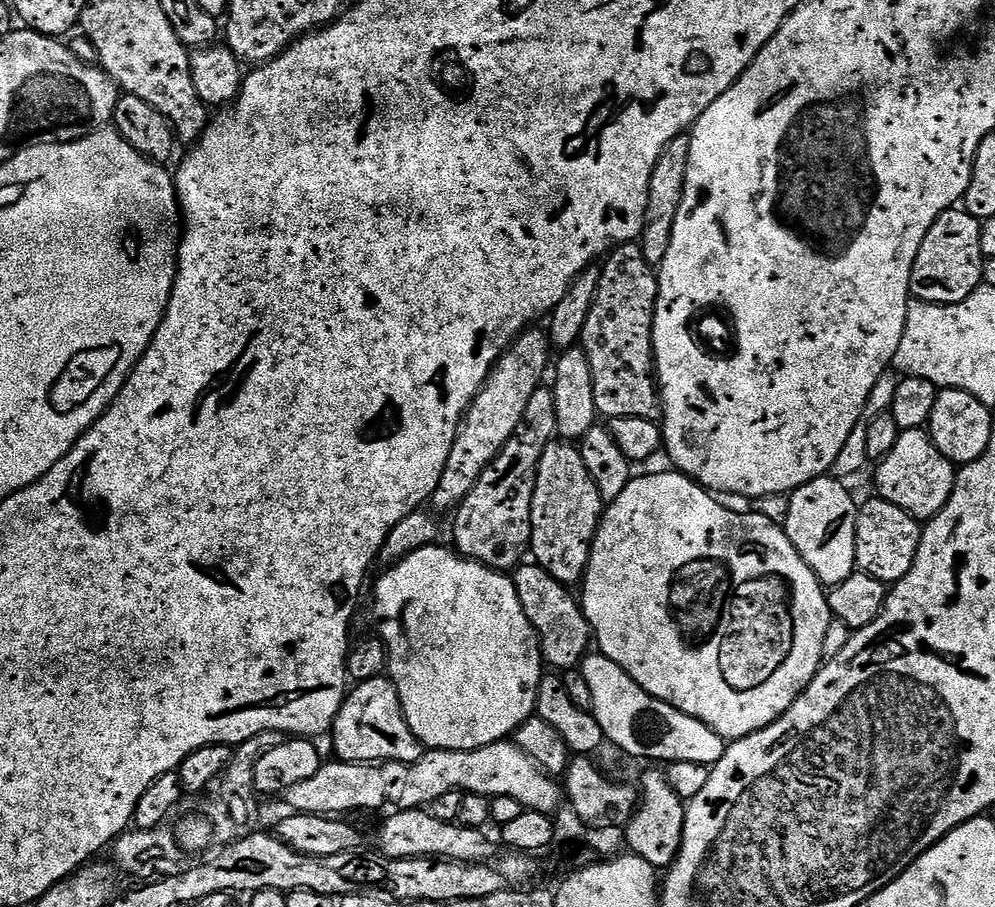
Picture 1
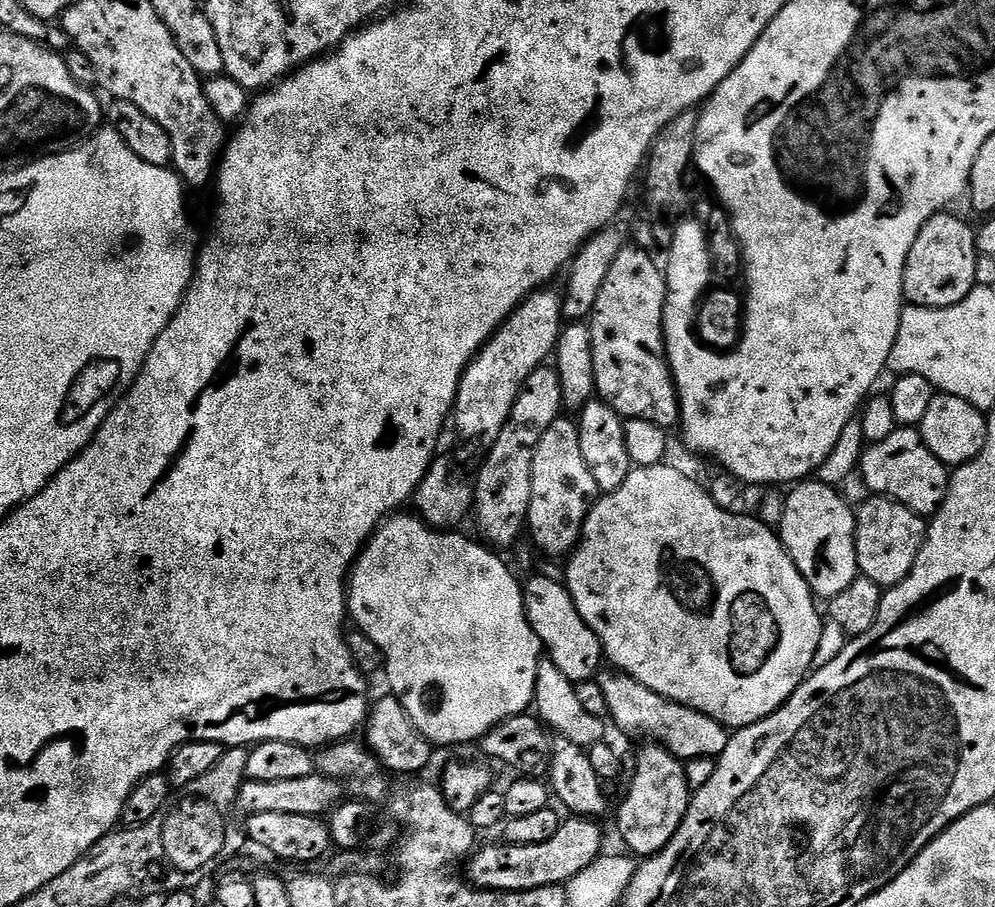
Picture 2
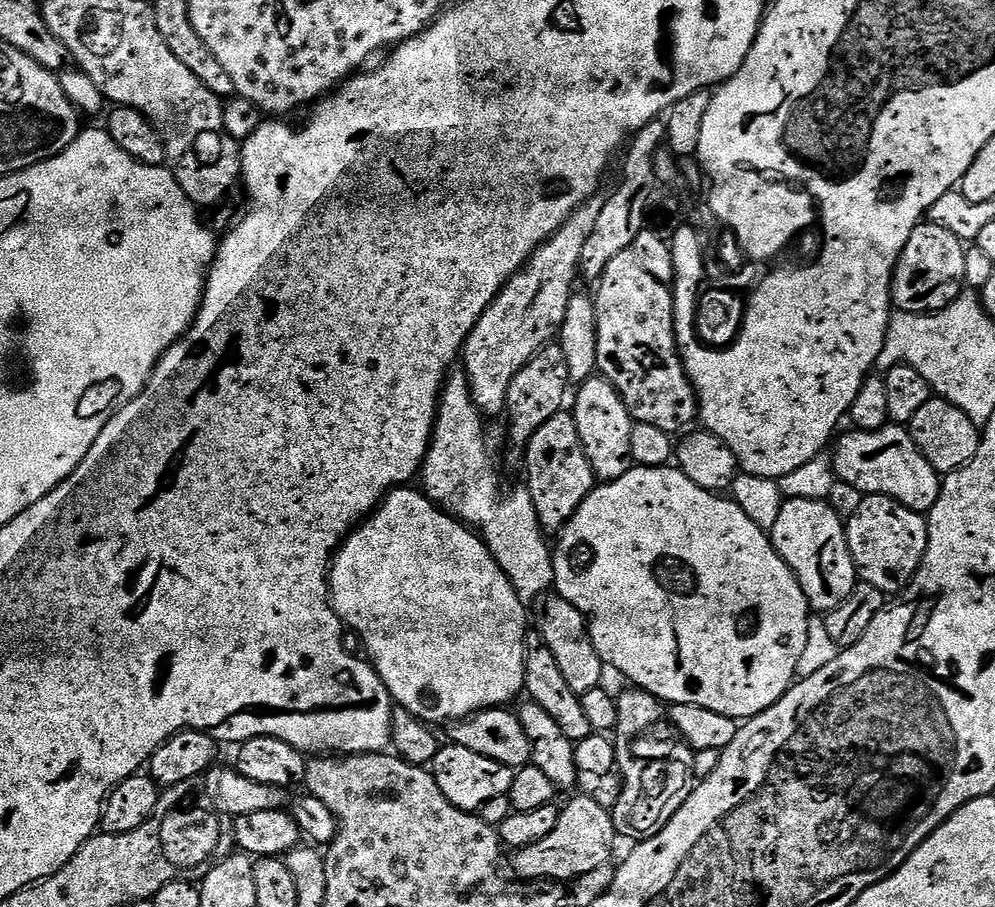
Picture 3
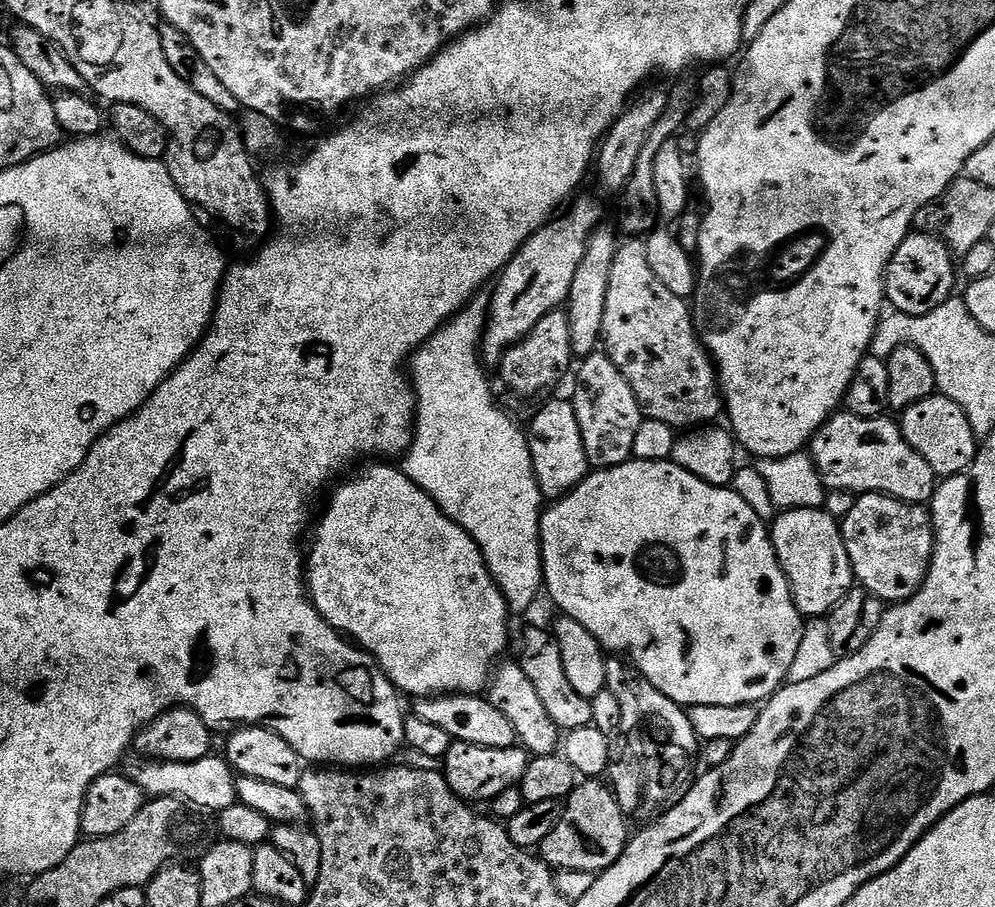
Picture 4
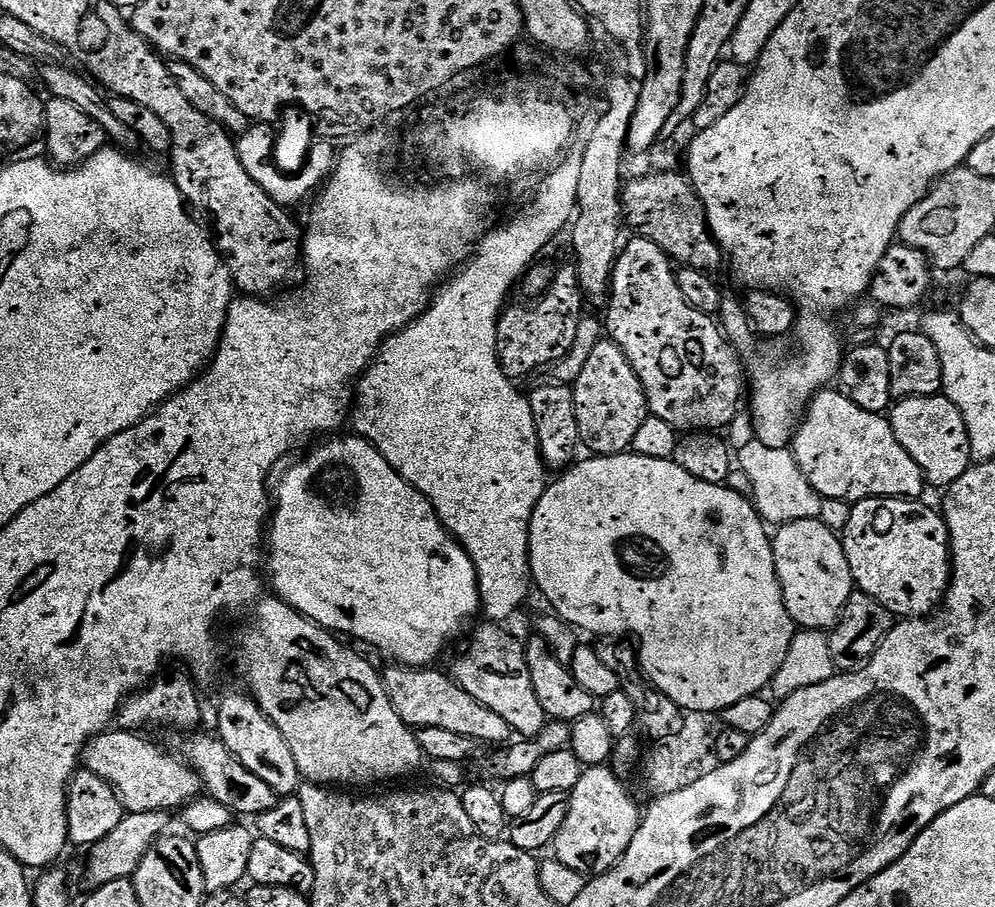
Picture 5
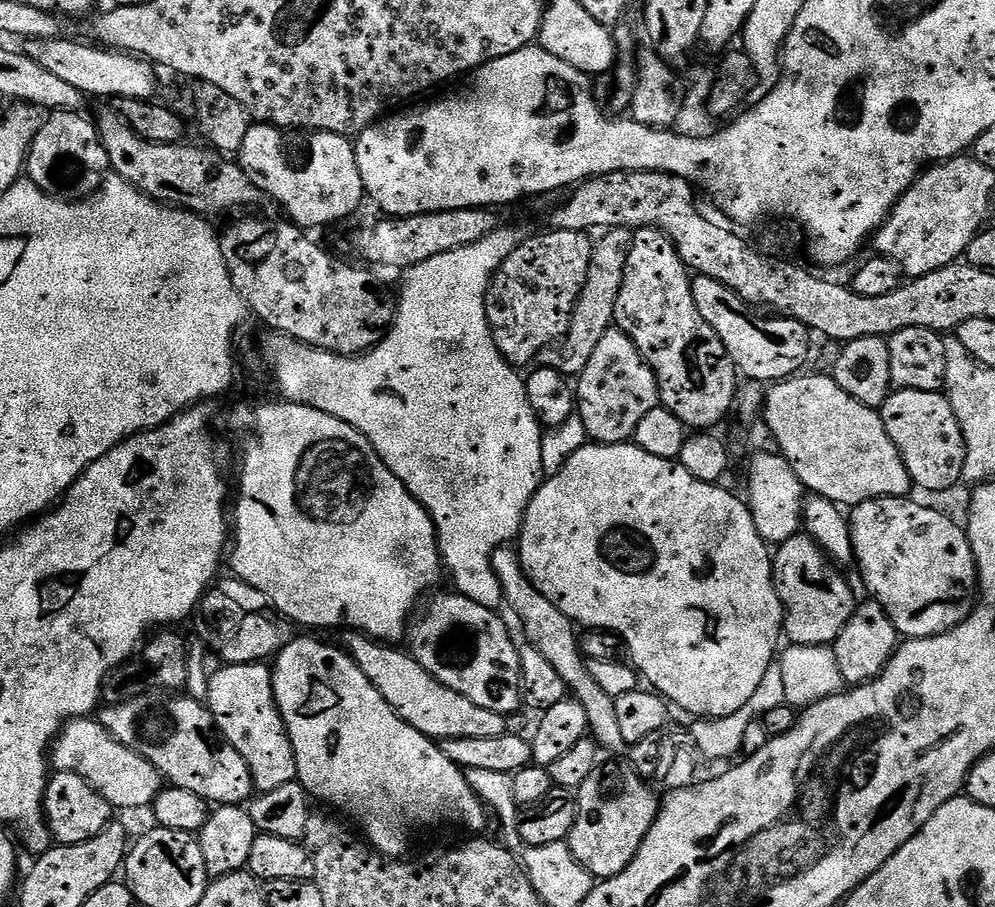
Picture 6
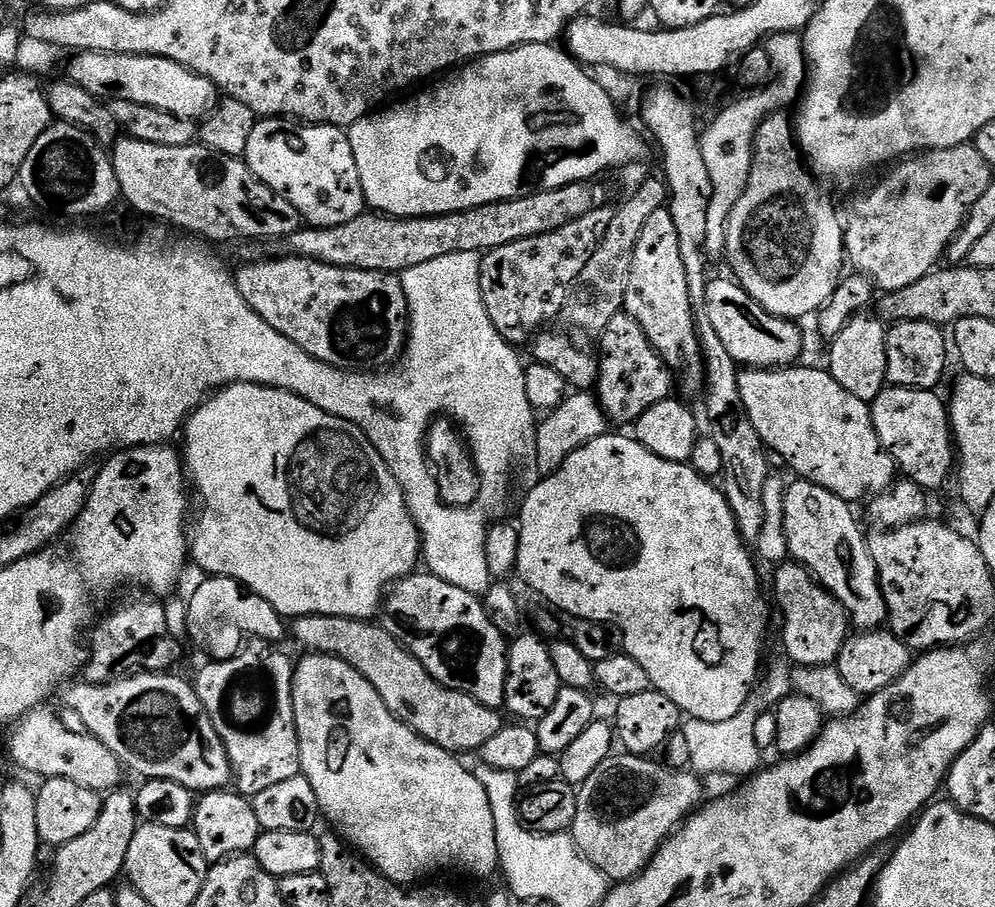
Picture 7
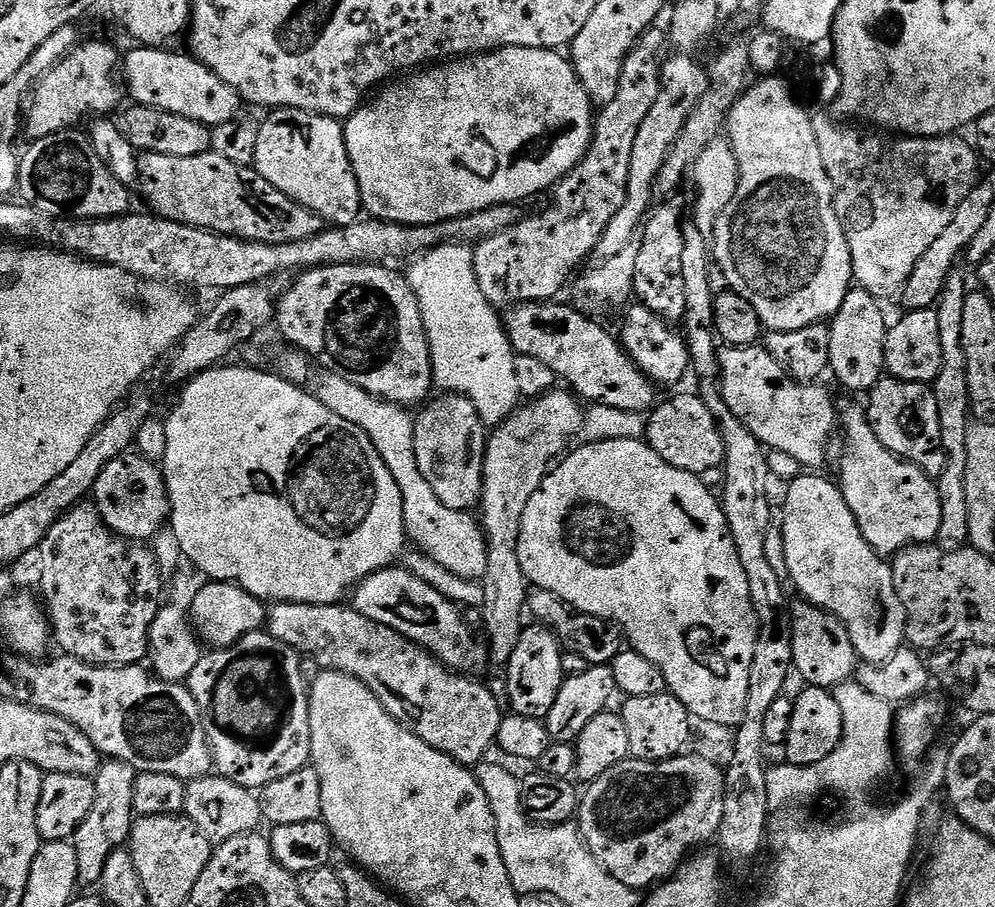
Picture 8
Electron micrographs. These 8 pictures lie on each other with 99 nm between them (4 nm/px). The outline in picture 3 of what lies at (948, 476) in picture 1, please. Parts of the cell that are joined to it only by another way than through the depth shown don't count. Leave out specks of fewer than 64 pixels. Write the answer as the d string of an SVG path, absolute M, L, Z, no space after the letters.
M889 423L886 428L869 432L848 430L842 436L835 441L836 452L831 453L831 458L837 477L843 483L845 480L850 487L857 488L860 494L888 496L921 514L927 514L934 502L938 502L941 473L936 472L934 466L930 466L927 458L920 453L907 427Z

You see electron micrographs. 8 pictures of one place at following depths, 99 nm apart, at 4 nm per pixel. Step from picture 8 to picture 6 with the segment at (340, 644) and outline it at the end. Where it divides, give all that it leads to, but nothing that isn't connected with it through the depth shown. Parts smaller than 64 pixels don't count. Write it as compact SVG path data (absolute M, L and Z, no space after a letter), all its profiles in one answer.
M348 630L343 633L342 647L352 660L370 678L370 682L386 698L388 705L401 716L414 730L424 736L430 736L439 742L454 738L494 738L505 735L505 717L494 714L494 710L482 710L474 706L470 698L462 698L450 686L442 686L433 678L415 658L411 651L400 649L388 642L377 642L359 630Z

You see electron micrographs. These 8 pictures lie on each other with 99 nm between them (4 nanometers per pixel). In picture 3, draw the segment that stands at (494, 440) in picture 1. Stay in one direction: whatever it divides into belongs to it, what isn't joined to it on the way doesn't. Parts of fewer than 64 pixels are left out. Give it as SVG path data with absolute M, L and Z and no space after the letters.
M592 195L542 247L536 249L527 264L508 279L504 289L496 295L482 318L478 318L474 330L468 336L462 349L462 368L468 378L468 389L472 391L472 401L485 417L491 418L505 411L506 394L510 390L510 382L514 382L514 374L518 374L518 370L522 370L522 366L526 366L530 358L553 343L562 326L562 318L566 318L566 306L570 306L570 298L575 289L572 287L580 276L582 246L586 246L586 238L590 238L594 222L598 222L598 214L602 214L604 202L603 195Z

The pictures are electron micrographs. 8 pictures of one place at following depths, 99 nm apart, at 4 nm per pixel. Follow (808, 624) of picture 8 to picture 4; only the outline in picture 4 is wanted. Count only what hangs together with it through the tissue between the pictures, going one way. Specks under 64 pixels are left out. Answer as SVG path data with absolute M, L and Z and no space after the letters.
M795 508L777 516L770 524L772 545L792 588L796 608L805 618L827 617L854 587L841 521L824 508Z

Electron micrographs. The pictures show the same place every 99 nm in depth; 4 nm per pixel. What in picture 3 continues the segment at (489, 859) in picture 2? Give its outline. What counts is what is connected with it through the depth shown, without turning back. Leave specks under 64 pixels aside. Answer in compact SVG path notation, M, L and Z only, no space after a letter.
M576 796L568 805L560 808L558 826L554 826L554 830L550 830L542 842L534 842L511 853L511 875L525 882L575 882L580 876L590 874L590 870L598 870L613 859L612 843L615 840L618 840L618 833L611 811L603 808L592 796Z

